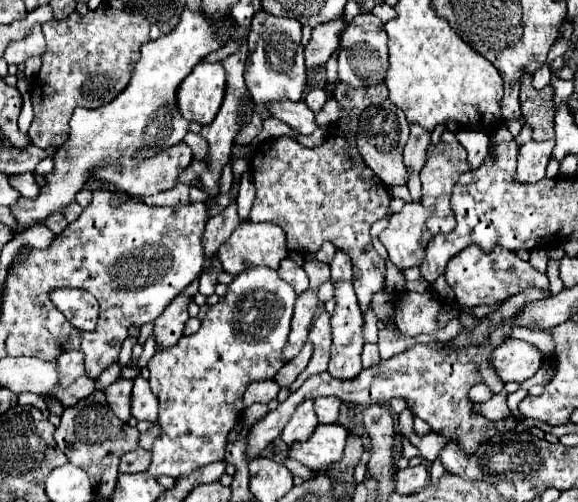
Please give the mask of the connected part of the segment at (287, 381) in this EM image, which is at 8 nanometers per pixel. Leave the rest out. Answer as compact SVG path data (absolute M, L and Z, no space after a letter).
M306 343L306 345L302 347L302 351L298 353L298 357L290 359L290 361L278 371L278 377L274 377L274 381L276 381L280 387L290 387L290 385L296 381L296 377L306 369L310 357L312 357L312 345Z

